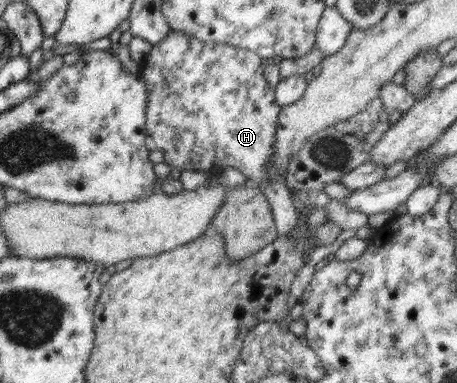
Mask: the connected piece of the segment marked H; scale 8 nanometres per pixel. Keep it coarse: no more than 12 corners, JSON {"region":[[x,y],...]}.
{"region":[[171,31],[141,63],[145,145],[171,170],[270,178],[281,107],[262,59]]}

